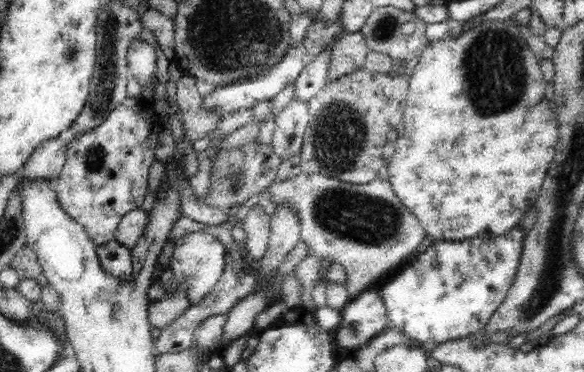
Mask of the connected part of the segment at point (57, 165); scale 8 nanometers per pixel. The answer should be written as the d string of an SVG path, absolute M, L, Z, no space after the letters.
M59 136L40 144L31 153L21 170L23 181L45 179L54 183L61 176L66 162L66 144L67 142Z

